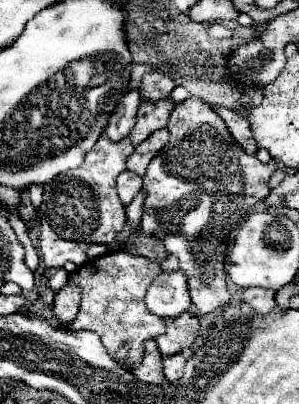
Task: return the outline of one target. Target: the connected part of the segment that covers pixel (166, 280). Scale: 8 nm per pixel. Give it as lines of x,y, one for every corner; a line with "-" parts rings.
180,269
170,273
162,271
146,291
146,305
162,319
178,317
184,309
192,309
186,275

